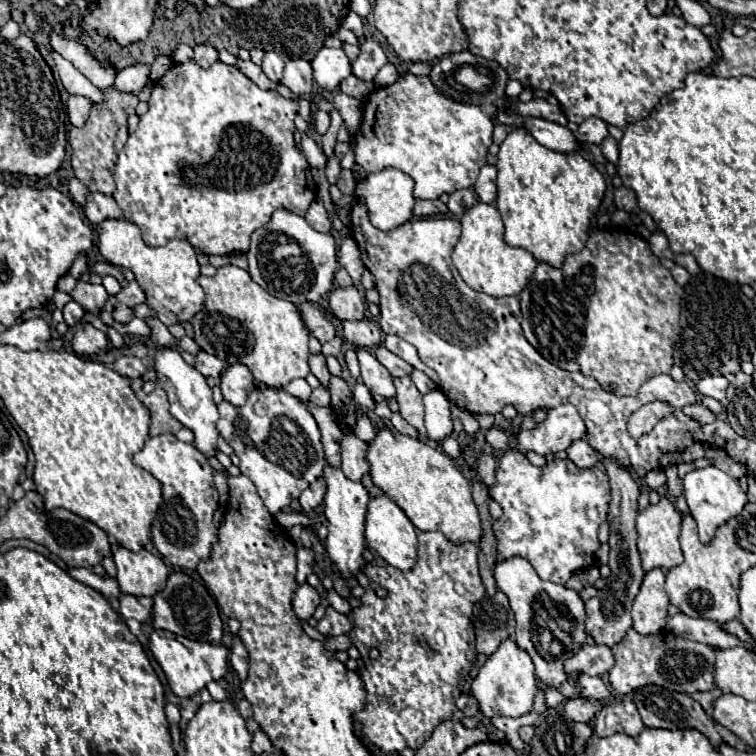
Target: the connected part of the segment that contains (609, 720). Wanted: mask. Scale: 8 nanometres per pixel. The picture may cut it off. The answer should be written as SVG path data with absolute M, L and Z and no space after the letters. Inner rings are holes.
M610 701L596 713L594 733L598 737L610 737L614 733L626 733L636 737L642 729L644 723L632 701Z

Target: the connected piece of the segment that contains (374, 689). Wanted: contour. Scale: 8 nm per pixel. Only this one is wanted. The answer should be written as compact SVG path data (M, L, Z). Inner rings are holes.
M418 531L418 563L412 571L404 573L400 569L394 569L390 565L386 567L366 567L364 573L376 581L382 589L386 589L386 597L378 597L376 591L366 591L366 595L362 597L362 605L356 607L348 617L354 621L354 629L348 633L352 643L356 645L356 649L360 651L362 655L362 661L366 665L366 669L360 673L362 681L364 681L364 687L366 687L366 707L354 715L354 719L358 723L362 723L362 731L366 735L366 739L376 747L380 749L380 753L384 755L396 755L400 751L404 751L406 747L412 747L412 749L418 749L430 735L432 731L442 723L442 721L448 721L454 717L454 711L456 711L456 697L458 693L462 693L462 685L464 685L464 679L466 675L470 673L472 665L474 665L474 659L476 659L476 649L474 649L474 629L472 629L472 607L476 601L480 601L486 593L482 581L480 581L480 575L478 575L478 545L476 543L452 543L448 537L444 537L442 533L434 531L434 533L426 533L426 531ZM370 649L378 649L378 657L376 659L370 659Z

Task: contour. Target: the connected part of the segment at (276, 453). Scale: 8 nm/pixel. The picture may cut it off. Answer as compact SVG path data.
M256 387L242 407L220 401L218 431L238 455L240 471L254 481L258 495L272 515L298 499L322 475L326 461L316 419L308 403L286 393L282 387Z

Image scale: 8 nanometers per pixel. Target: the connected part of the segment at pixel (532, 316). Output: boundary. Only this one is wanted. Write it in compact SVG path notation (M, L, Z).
M594 229L588 233L586 247L564 259L562 267L538 263L534 277L520 293L522 329L528 343L550 363L566 371L580 371L600 383L604 391L618 397L636 395L654 375L670 373L674 341L680 337L680 301L684 289L652 255L648 243L628 231Z

